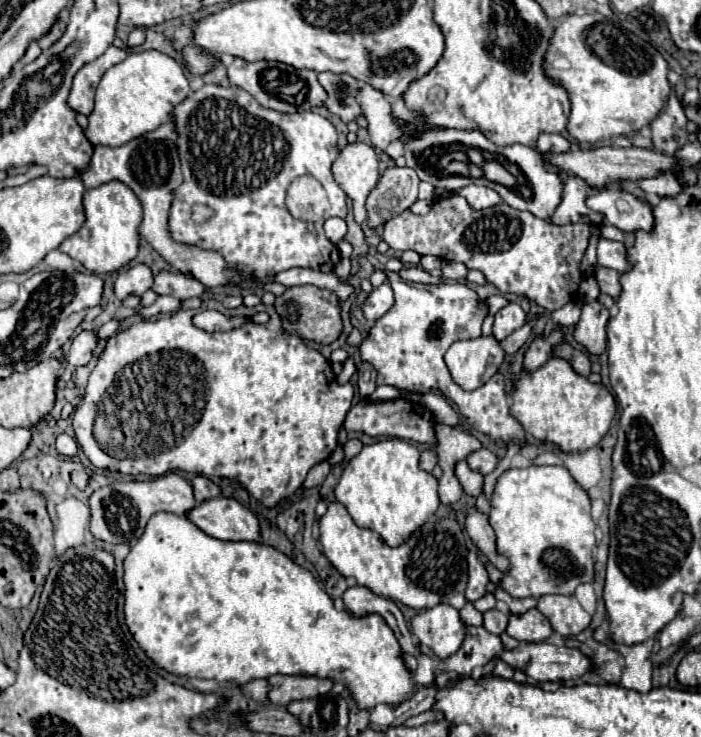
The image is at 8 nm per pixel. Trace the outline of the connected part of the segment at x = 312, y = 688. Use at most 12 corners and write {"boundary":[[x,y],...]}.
{"boundary":[[293,675],[269,677],[269,701],[291,701],[319,697],[333,681]]}

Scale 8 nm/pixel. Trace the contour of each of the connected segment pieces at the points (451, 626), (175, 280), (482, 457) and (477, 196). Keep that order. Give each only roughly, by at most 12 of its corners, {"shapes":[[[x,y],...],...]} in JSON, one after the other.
{"shapes":[[[443,603],[417,613],[411,627],[439,659],[457,653],[467,629]],[[161,271],[151,289],[177,299],[201,297],[205,287],[183,273]],[[489,449],[469,453],[465,461],[481,475],[491,473],[497,457]],[[481,185],[457,191],[473,209],[487,209],[501,197]]]}

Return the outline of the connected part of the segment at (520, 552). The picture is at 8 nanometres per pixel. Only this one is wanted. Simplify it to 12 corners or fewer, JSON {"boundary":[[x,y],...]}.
{"boundary":[[565,467],[507,469],[491,495],[499,583],[573,595],[595,575],[589,495]]}

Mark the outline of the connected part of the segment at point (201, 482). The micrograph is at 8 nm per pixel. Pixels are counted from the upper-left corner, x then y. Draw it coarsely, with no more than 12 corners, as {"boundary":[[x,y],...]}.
{"boundary":[[203,475],[191,481],[195,501],[221,495],[219,487]]}

